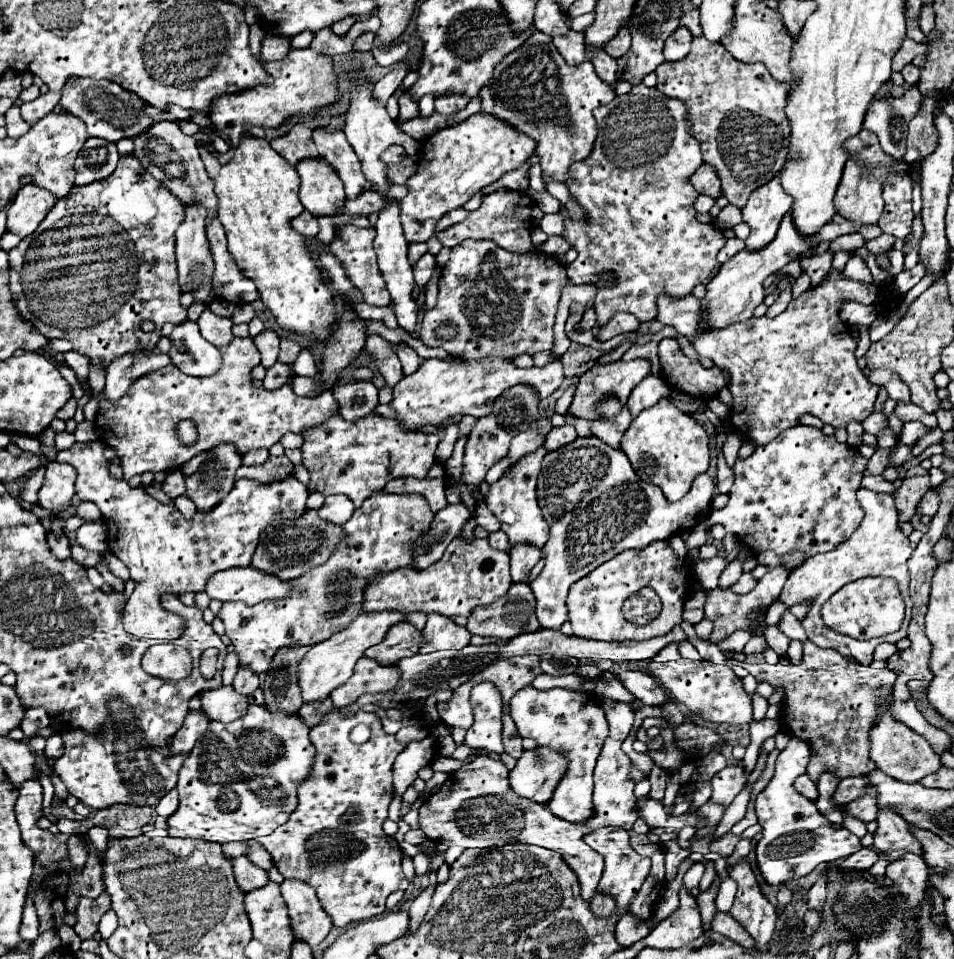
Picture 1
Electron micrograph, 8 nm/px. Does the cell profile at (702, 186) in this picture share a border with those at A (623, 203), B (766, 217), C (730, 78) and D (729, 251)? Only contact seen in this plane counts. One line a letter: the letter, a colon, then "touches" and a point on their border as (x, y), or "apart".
A: touches (693, 184)
B: apart
C: touches (717, 175)
D: apart

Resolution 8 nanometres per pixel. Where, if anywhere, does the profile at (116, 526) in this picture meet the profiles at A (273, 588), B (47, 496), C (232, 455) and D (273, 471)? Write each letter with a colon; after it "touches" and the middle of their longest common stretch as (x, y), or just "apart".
A: touches (222, 570)
B: touches (74, 471)
C: touches (219, 501)
D: touches (262, 481)

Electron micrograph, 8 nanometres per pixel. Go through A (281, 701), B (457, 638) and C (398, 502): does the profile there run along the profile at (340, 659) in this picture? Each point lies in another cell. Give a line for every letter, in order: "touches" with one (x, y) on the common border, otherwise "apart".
A: touches (297, 672)
B: touches (426, 622)
C: touches (338, 630)

